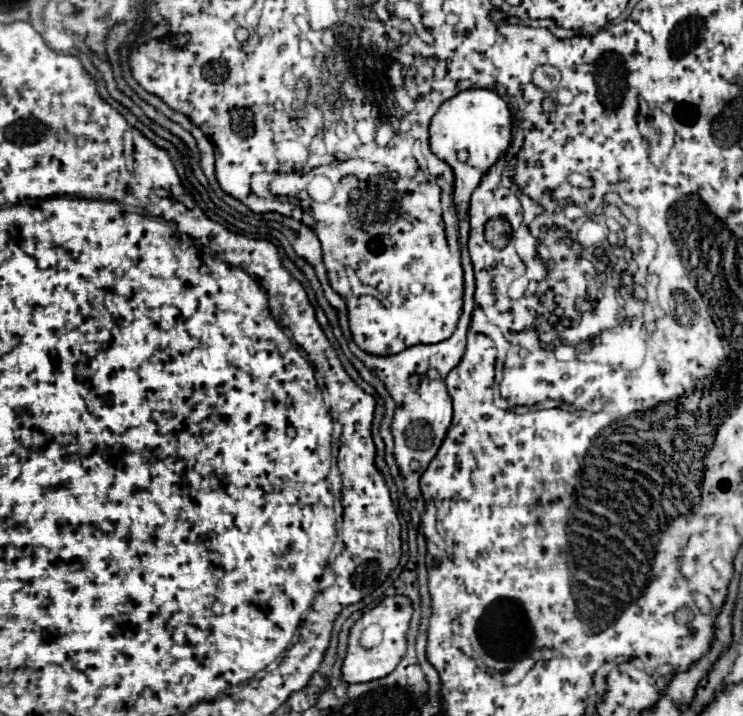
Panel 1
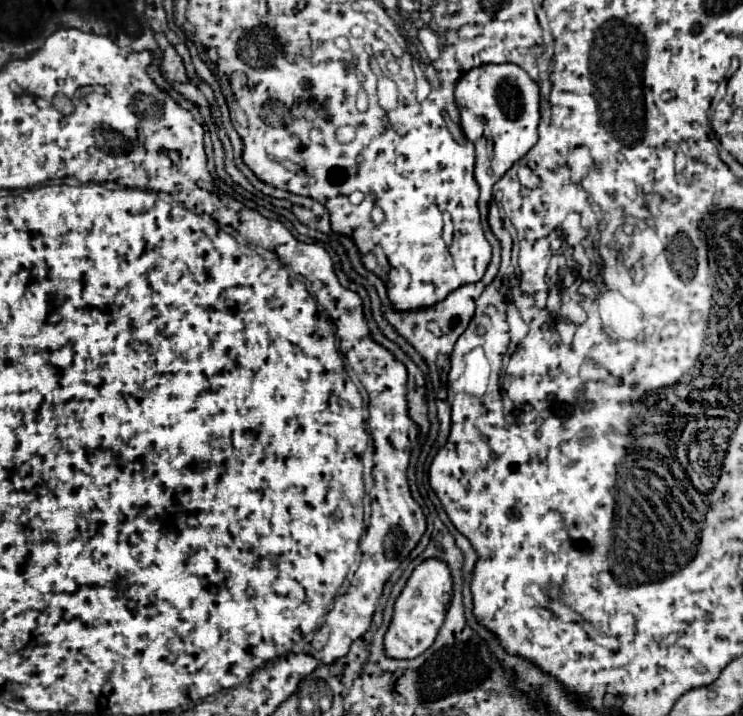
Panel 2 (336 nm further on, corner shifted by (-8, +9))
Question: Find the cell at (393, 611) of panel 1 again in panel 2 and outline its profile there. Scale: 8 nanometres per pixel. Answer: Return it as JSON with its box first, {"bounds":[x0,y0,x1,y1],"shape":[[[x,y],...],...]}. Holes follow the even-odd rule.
{"bounds":[385,559,453,659],"shape":[[[425,559],[423,563],[419,563],[411,573],[405,589],[397,597],[395,615],[385,633],[387,655],[395,659],[413,659],[423,651],[427,651],[433,645],[445,621],[451,595],[453,595],[453,577],[449,565],[443,559]]]}

